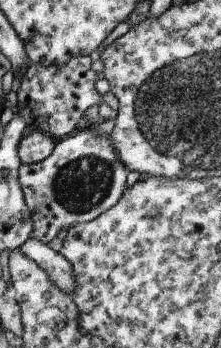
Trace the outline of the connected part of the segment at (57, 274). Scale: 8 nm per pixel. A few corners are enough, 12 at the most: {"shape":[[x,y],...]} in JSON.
{"shape":[[27,238],[18,248],[69,297],[72,266],[64,256]]}

